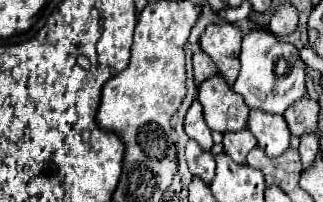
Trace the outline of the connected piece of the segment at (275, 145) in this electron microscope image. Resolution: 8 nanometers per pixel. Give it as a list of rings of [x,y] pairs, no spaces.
[[[251,111],[247,129],[255,135],[257,145],[267,153],[267,157],[275,159],[279,153],[289,149],[289,129],[281,115],[269,115],[263,111]]]

